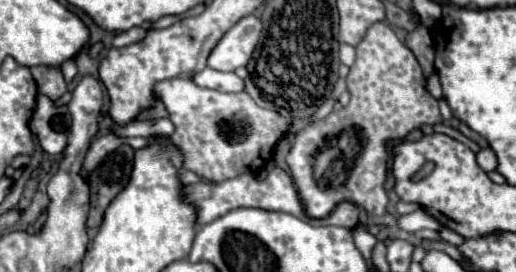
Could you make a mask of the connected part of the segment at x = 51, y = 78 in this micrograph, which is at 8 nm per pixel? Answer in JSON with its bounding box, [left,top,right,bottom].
[30,66,66,100]

